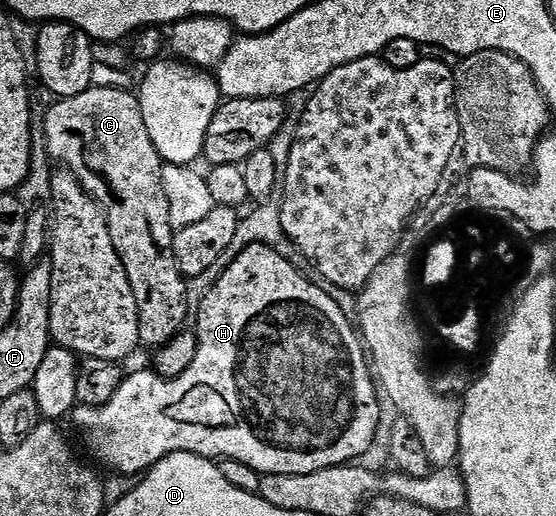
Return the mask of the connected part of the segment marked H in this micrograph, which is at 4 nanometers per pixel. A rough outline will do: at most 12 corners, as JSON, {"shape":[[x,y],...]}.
{"shape":[[250,245],[192,367],[72,422],[115,474],[170,453],[357,462],[380,389],[346,313]]}

